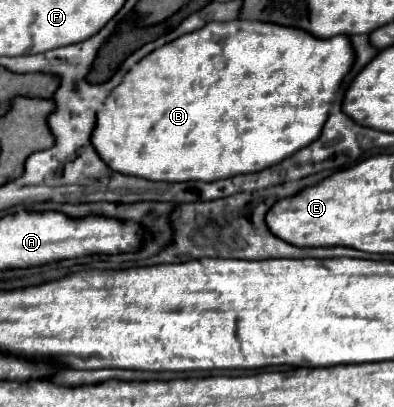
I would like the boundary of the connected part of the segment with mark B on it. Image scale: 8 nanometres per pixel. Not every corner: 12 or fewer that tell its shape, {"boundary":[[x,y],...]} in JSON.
{"boundary":[[258,21],[138,61],[92,145],[148,181],[218,181],[320,135],[354,63]]}

